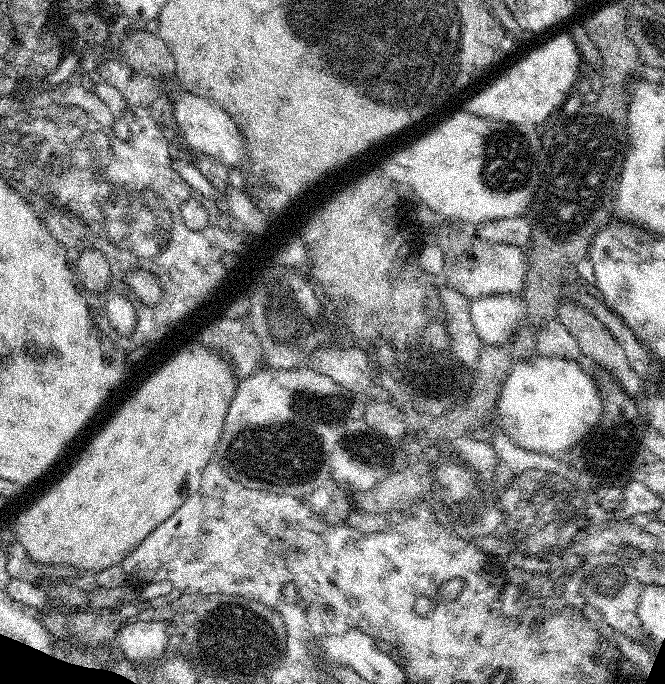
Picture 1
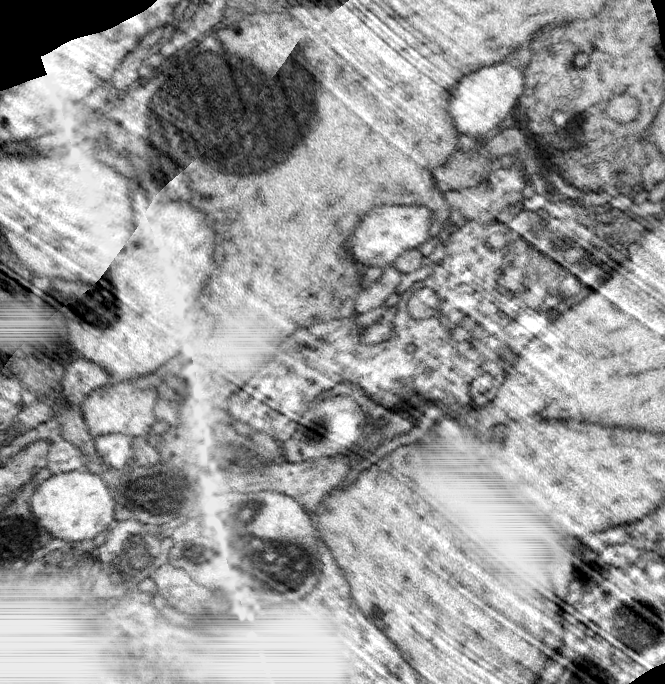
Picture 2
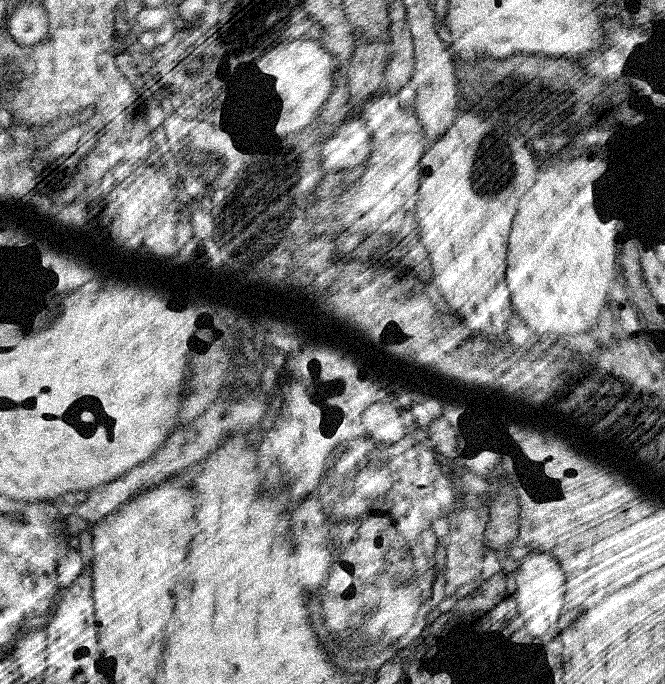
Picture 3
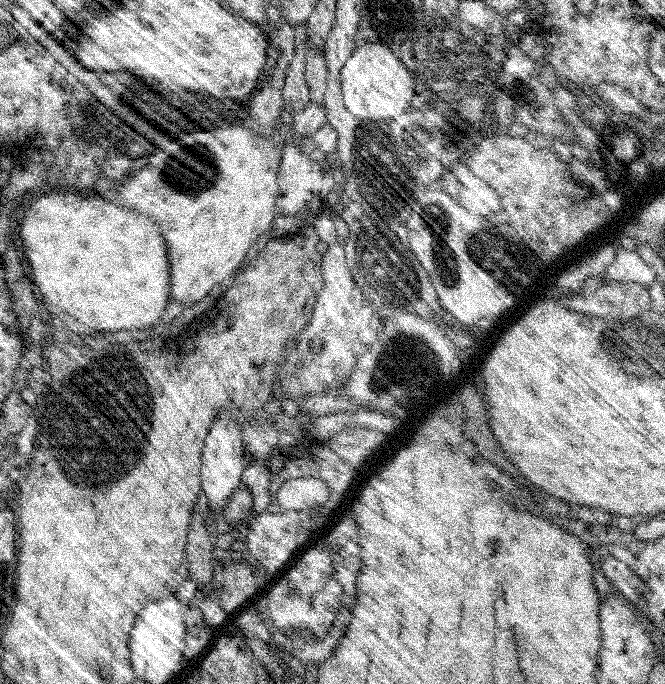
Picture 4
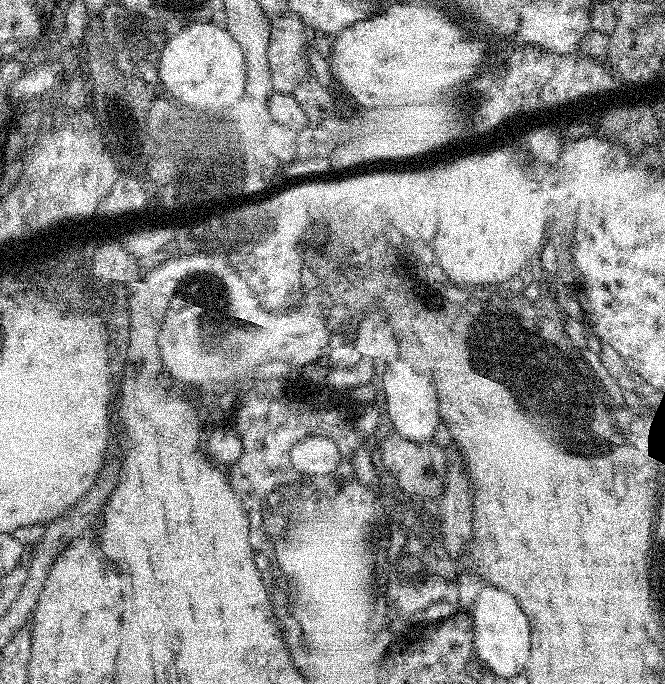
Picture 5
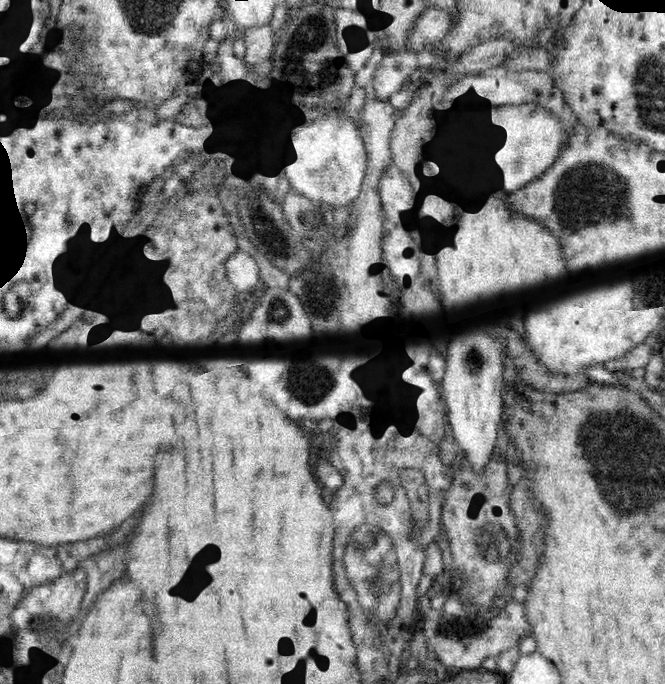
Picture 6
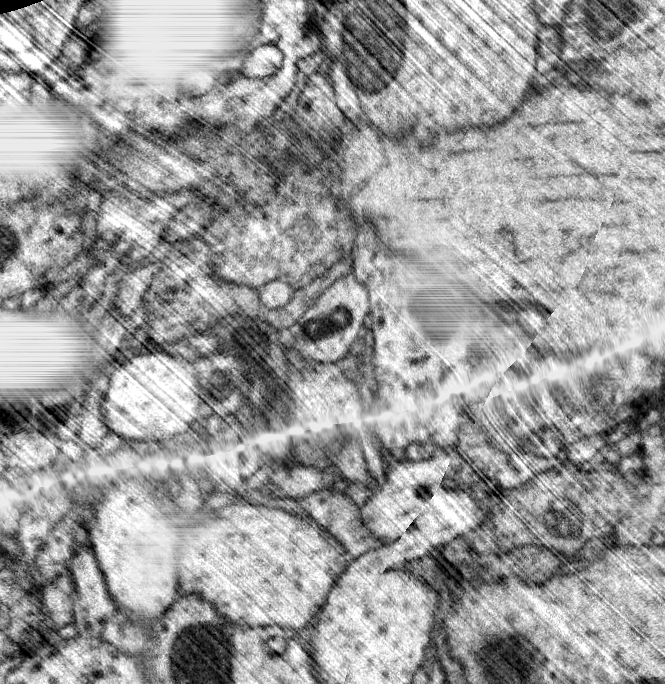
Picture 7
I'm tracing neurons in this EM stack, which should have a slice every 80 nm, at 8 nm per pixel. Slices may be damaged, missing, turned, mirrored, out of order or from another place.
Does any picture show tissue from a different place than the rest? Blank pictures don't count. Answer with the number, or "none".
none

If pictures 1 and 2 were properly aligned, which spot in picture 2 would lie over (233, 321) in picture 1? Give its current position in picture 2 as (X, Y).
(310, 458)

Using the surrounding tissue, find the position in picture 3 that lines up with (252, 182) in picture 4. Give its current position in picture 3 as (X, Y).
(442, 192)

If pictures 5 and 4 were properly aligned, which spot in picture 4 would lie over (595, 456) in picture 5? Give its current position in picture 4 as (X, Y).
(86, 487)

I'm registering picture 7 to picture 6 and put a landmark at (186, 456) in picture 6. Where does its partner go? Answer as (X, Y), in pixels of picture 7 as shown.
(472, 172)

